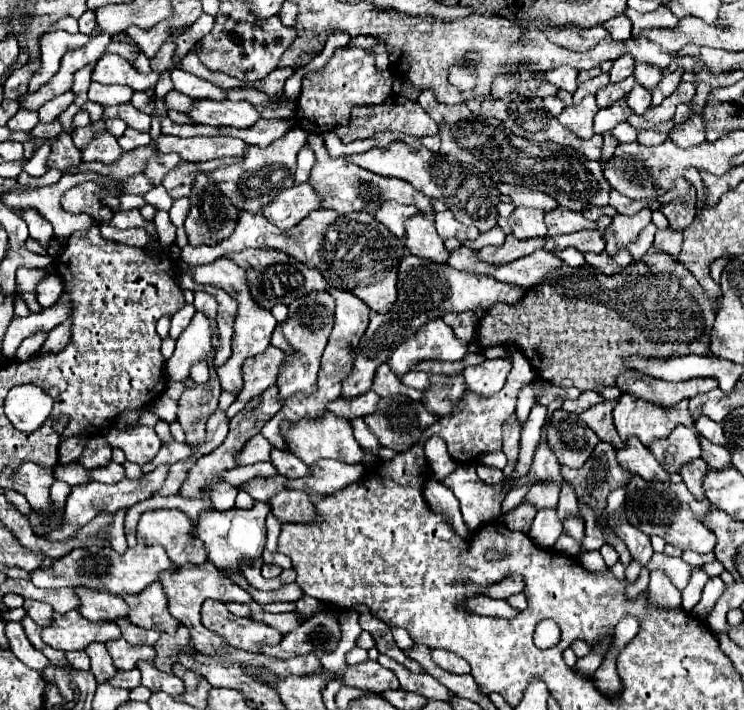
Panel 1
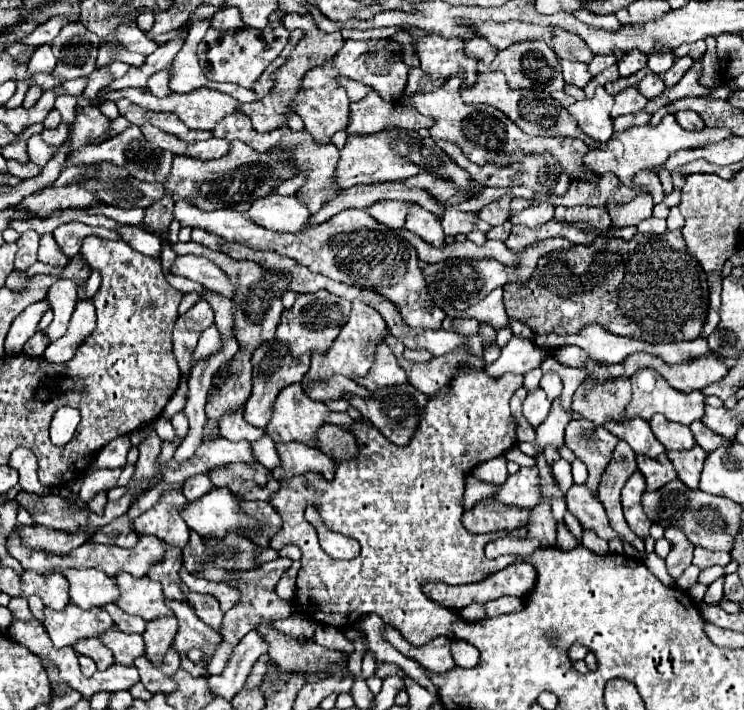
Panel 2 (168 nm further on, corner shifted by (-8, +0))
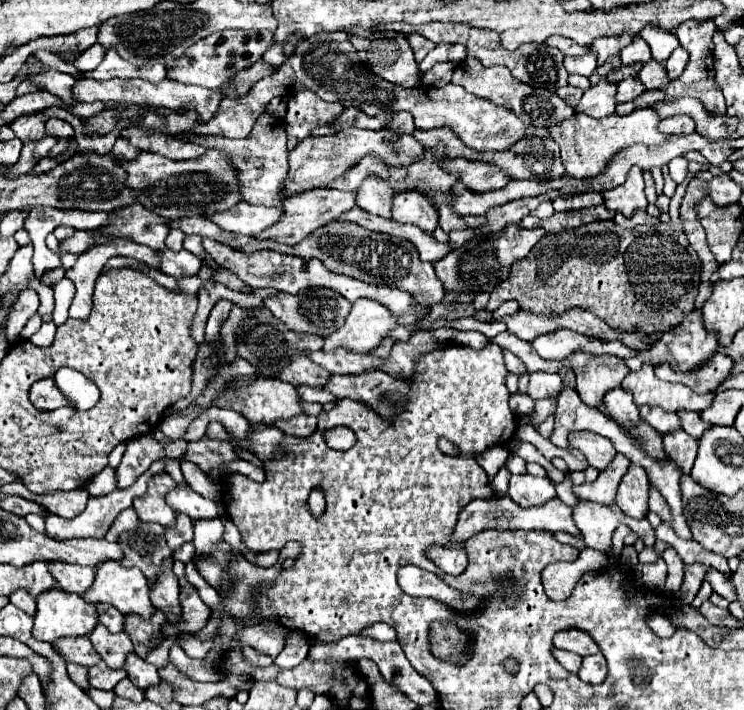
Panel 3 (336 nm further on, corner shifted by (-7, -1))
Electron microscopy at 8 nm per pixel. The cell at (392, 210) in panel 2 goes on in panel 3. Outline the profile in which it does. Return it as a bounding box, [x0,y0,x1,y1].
[357,177,395,219]

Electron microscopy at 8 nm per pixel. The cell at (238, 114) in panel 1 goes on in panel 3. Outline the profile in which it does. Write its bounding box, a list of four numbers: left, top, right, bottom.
[73,79,221,123]

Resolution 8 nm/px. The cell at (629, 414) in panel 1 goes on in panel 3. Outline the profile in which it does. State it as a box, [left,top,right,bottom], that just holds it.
[623,363,713,413]

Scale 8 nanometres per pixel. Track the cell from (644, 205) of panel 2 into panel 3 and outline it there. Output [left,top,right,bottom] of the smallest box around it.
[603,167,647,217]

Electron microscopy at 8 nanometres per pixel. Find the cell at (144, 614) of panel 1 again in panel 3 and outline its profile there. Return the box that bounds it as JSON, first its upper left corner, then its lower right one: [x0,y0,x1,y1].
[83,561,155,617]

